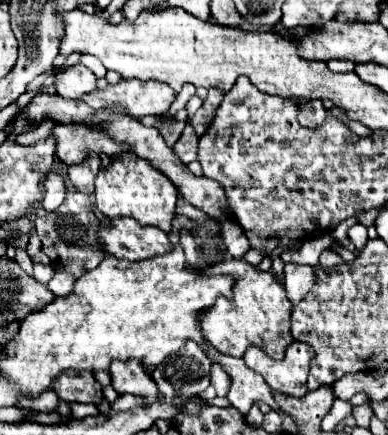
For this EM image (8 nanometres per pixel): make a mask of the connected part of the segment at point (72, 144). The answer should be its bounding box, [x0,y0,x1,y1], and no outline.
[54,124,130,164]

